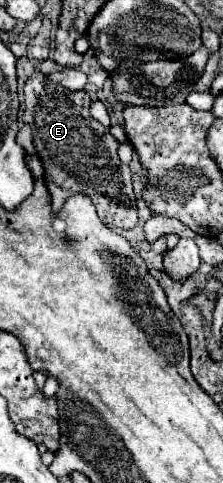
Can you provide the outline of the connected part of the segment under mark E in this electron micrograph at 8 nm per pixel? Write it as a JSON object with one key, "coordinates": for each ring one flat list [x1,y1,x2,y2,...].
{"coordinates":[[36,71,24,85,26,109,22,121,32,127,34,147,44,165,44,179,52,199,52,211,58,213,72,195,88,195,96,205,98,217,108,227,132,229,138,223,132,173,118,157,120,143,110,135,110,127,100,125,88,111,86,91,68,91,60,83,48,83,48,75]]}

